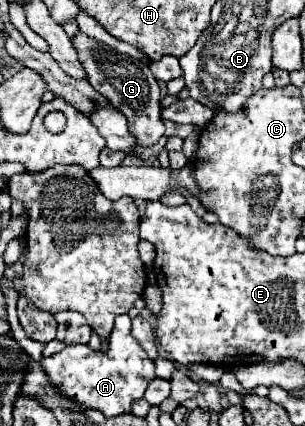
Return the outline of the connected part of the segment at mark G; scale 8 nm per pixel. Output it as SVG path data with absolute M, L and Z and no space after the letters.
M83 31L75 33L73 43L77 49L79 61L83 63L83 69L87 71L87 81L93 85L93 89L99 91L103 97L107 97L111 105L115 105L127 117L127 123L139 147L153 147L165 135L165 125L161 121L159 83L151 75L149 67L139 59L131 59L129 55L115 53L109 45L91 39Z

